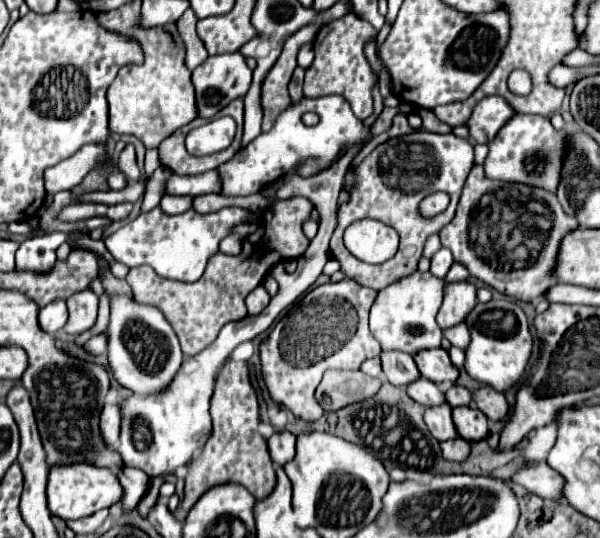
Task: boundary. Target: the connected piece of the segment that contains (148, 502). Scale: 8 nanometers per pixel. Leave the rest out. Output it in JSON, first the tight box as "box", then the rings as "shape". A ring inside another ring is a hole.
{"box":[139,475,165,518],"shape":[[[161,475],[155,478],[153,482],[151,482],[151,486],[149,486],[149,492],[145,494],[145,498],[139,502],[139,514],[143,516],[143,518],[147,518],[147,514],[149,514],[149,510],[157,504],[157,498],[159,498],[159,489],[161,485],[165,482],[165,475]]]}

